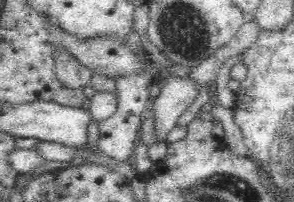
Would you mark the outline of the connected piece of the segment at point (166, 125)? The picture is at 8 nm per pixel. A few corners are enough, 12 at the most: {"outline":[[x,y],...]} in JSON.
{"outline":[[165,76],[150,100],[157,142],[199,94],[190,78]]}

